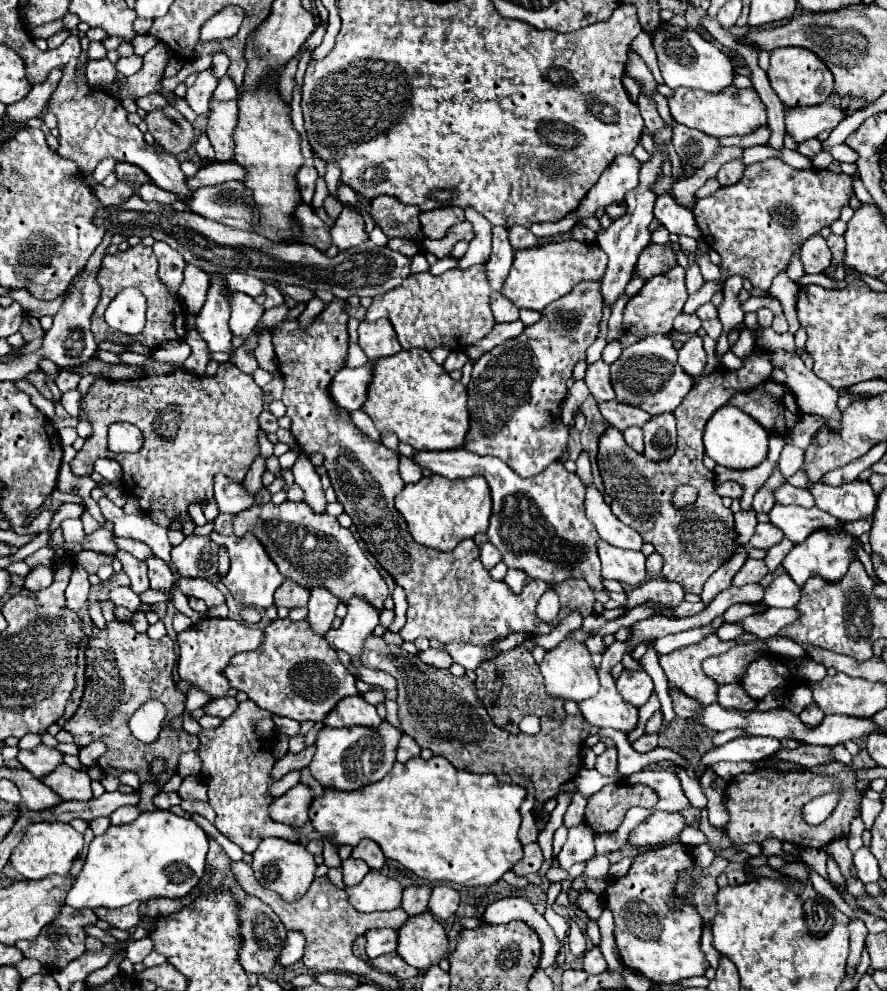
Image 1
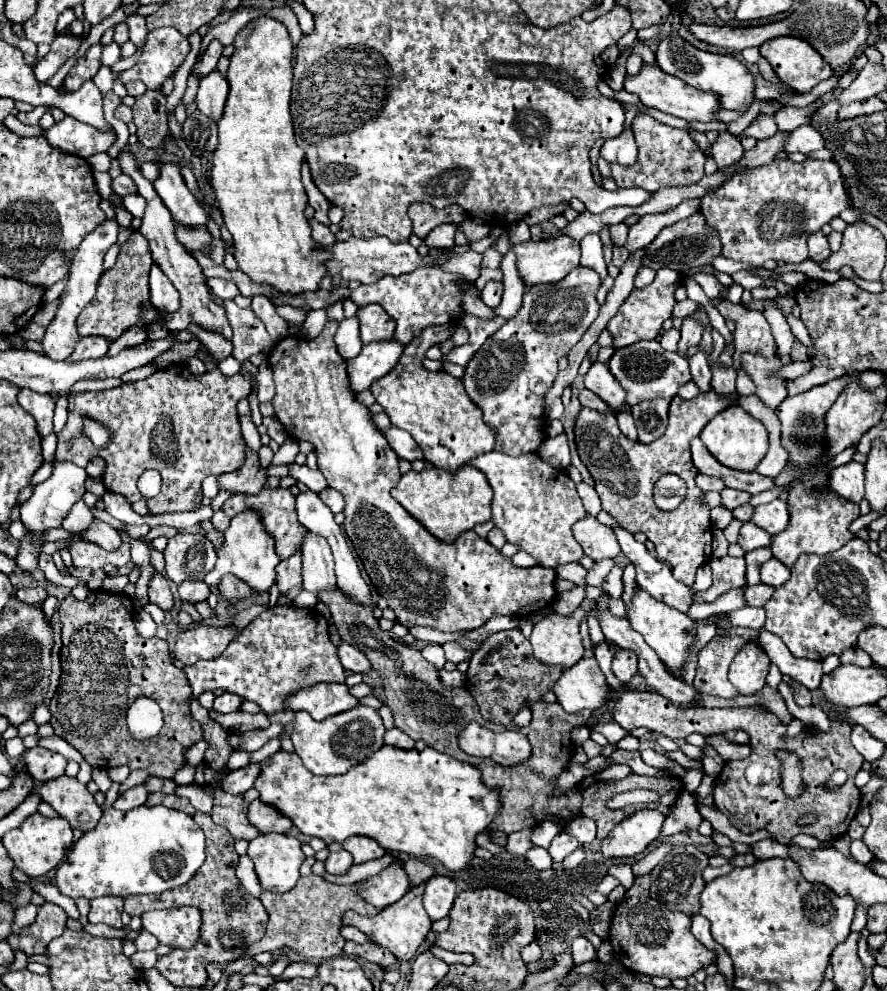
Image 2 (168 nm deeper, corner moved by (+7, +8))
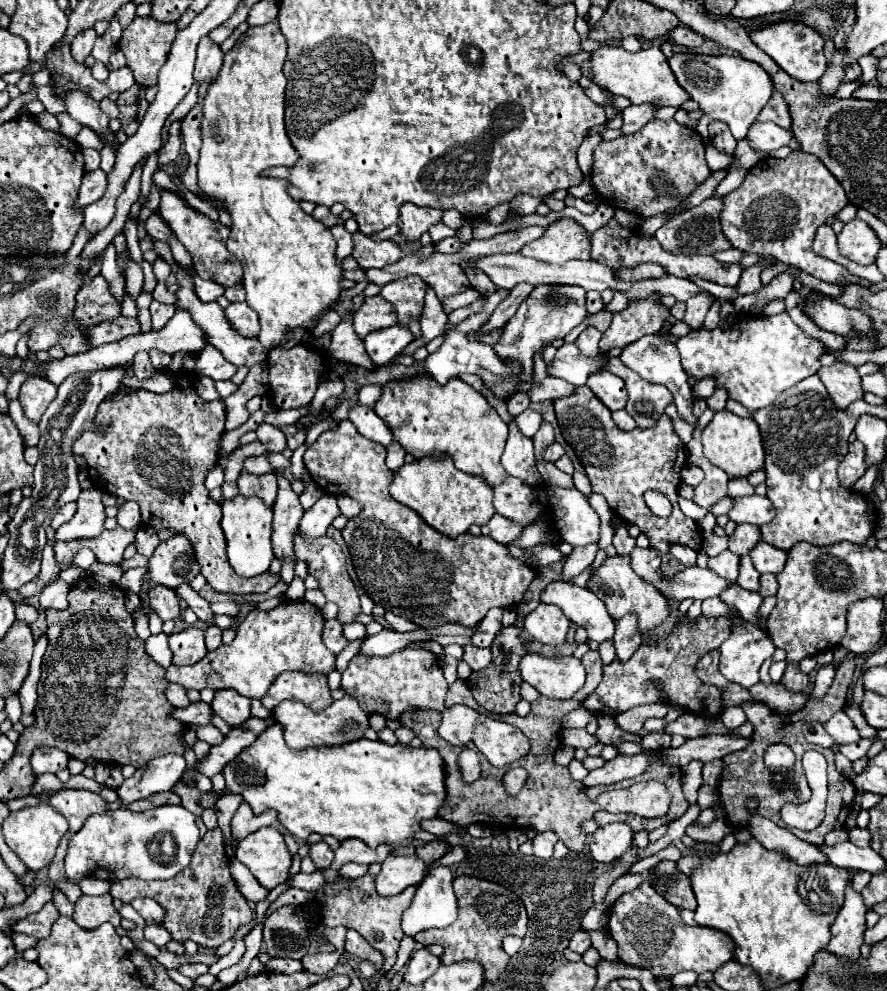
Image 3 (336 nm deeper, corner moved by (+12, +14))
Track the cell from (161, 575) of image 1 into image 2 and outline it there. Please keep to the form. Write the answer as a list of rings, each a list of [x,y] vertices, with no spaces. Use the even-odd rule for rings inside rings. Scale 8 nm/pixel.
[[[155,572],[149,580],[149,600],[153,604],[157,604],[159,608],[163,608],[165,612],[171,610],[171,606],[173,606],[173,596],[171,596],[171,590],[169,590],[169,582],[159,572]]]

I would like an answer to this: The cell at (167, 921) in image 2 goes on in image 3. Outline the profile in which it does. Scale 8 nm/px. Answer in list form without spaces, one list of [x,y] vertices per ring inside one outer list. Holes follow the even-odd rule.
[[[134,898],[130,904],[138,910],[138,914],[146,922],[152,920],[156,924],[162,924],[162,920],[164,920],[164,908],[158,902],[154,902],[152,898]]]

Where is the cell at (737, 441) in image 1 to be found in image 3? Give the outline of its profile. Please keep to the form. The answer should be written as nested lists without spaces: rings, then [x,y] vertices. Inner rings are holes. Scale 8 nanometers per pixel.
[[[728,410],[714,414],[712,422],[702,432],[702,444],[704,444],[704,456],[714,466],[722,468],[728,476],[744,478],[744,476],[760,470],[764,466],[762,436],[760,436],[758,424],[752,418],[740,418]]]

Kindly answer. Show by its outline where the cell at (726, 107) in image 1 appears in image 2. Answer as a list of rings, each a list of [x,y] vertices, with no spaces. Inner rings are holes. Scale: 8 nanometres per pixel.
[[[643,66],[637,76],[627,76],[623,86],[627,92],[637,94],[645,106],[657,108],[665,114],[673,114],[677,118],[685,118],[687,122],[693,122],[693,120],[695,122],[715,122],[715,112],[721,108],[721,100],[717,100],[717,96],[713,96],[713,92],[701,92],[701,90],[681,82],[679,78],[665,74],[659,66]]]

